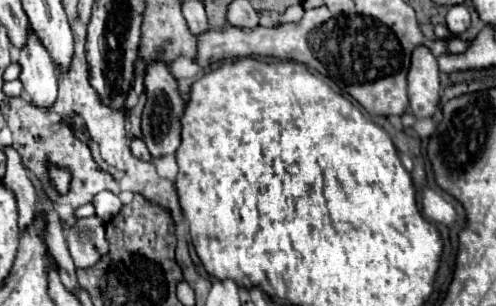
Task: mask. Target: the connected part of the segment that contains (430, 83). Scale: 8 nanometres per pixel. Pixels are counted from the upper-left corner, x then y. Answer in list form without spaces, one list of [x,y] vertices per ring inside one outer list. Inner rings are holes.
[[[416,47],[408,73],[410,113],[416,119],[432,117],[440,103],[440,77],[436,57],[426,47]]]

